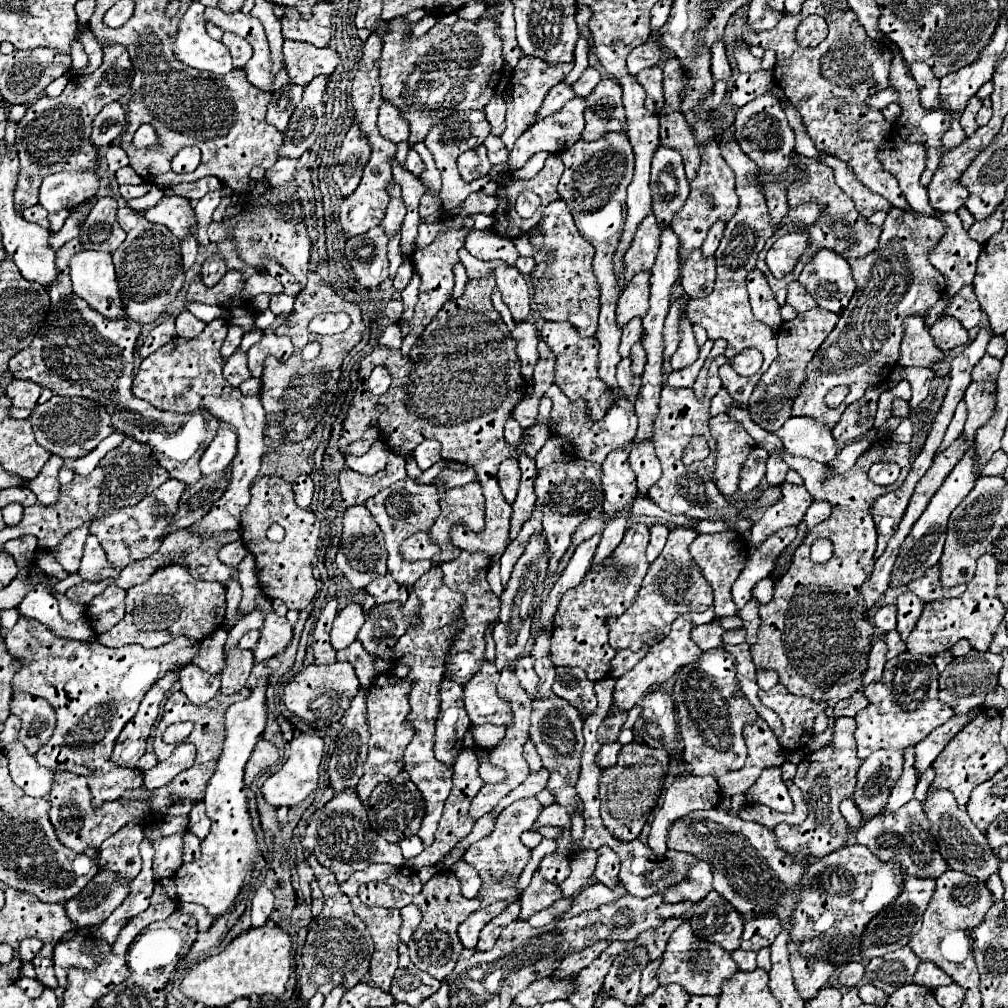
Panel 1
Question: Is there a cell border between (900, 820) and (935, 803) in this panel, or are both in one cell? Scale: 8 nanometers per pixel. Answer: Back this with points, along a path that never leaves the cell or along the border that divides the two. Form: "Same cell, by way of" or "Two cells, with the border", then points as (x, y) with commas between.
Two cells, with the border (923, 803), (924, 812), (930, 821), (930, 832), (934, 835), (935, 843), (938, 845), (940, 854), (946, 861), (946, 864), (948, 864), (949, 869)

